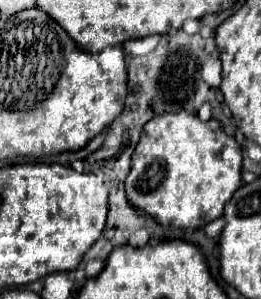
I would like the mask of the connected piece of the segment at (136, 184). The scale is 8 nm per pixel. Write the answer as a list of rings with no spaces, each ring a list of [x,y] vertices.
[[[180,110],[152,118],[142,132],[142,138],[132,154],[132,170],[126,178],[126,194],[130,204],[154,216],[162,226],[174,228],[204,228],[208,222],[222,216],[224,204],[242,186],[242,148],[228,136],[220,122],[210,118],[202,122],[194,112]]]

